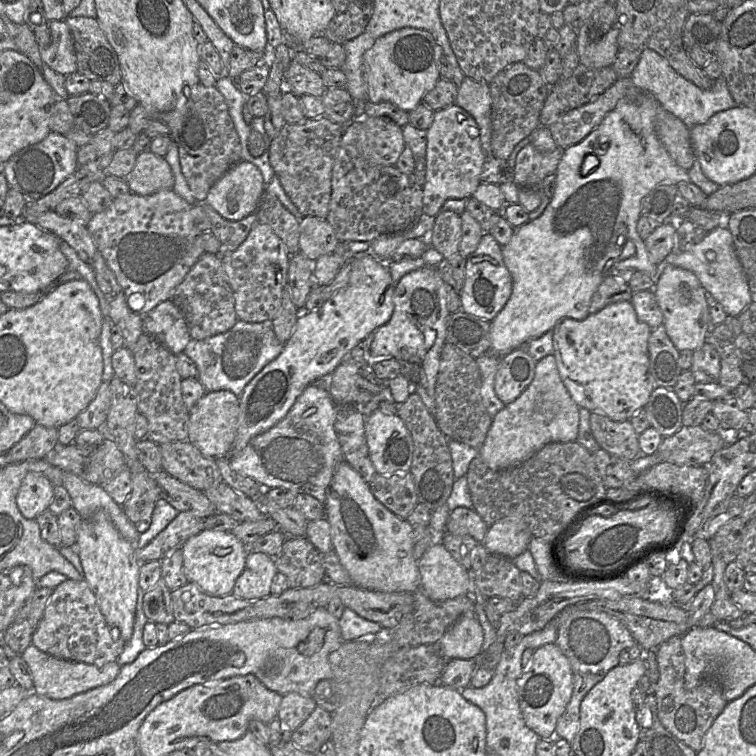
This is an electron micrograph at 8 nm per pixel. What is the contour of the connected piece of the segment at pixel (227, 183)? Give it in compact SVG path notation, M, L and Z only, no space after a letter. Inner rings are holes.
M241 160L214 183L205 203L223 218L239 221L256 212L264 192L260 170L254 164Z

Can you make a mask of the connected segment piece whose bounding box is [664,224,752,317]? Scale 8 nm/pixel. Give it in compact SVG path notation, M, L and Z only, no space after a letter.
M725 224L711 230L700 243L693 244L691 248L673 250L664 262L693 272L728 316L739 316L752 303L747 276L736 255L732 234Z

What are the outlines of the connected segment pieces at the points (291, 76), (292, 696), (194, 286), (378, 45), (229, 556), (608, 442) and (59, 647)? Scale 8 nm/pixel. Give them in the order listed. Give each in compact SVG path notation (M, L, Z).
M291 62L284 72L286 87L297 97L312 95L321 98L327 88L324 85L320 74L308 68Z
M296 692L283 695L277 718L291 732L300 727L317 707L313 697L304 697Z
M205 252L178 285L171 299L182 311L190 336L195 340L222 334L239 320L235 312L233 291L223 269L220 255Z
M405 27L379 37L364 54L364 72L368 86L368 100L371 103L391 102L400 109L411 112L422 103L424 95L431 91L440 79L440 59L442 48L433 35L425 30Z
M204 528L184 543L182 555L184 573L188 581L196 583L208 595L225 596L233 592L235 582L245 567L247 547L231 532Z
M591 412L590 428L600 448L628 462L640 454L639 435L629 420L613 421L609 417Z
M69 578L53 590L31 641L54 657L94 665L117 661L126 644L119 630L106 622L85 579Z

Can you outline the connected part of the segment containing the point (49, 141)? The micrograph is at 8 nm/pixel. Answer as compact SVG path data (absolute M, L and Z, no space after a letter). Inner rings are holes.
M50 132L42 141L30 145L1 165L10 188L22 193L28 201L36 201L55 190L78 169L78 146L64 135Z

